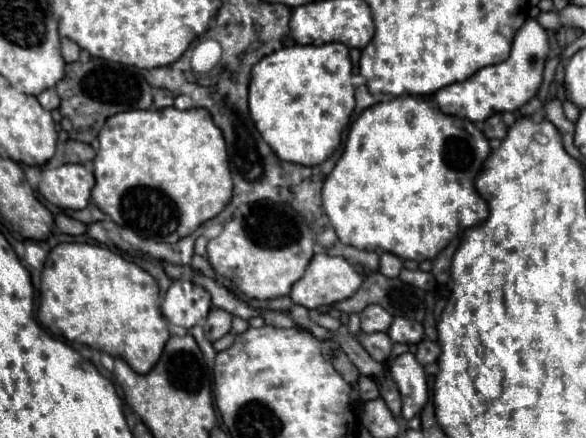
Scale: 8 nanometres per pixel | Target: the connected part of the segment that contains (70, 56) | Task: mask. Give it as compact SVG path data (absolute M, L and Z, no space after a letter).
M67 37L61 39L61 55L63 55L65 63L77 61L77 59L79 59L79 53L81 53L81 49L79 49L77 43L73 43L73 41L67 39Z

